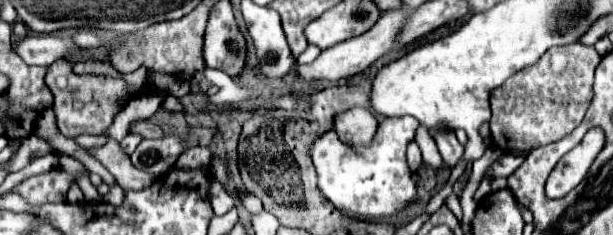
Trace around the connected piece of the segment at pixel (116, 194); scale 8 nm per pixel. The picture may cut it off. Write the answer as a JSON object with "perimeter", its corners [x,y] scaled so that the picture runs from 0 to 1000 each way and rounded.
{"perimeter":[[[188,783],[183,796],[179,796],[175,830],[168,834],[170,860],[179,864],[186,877],[197,872],[201,847],[202,847],[202,809],[192,783]]]}

